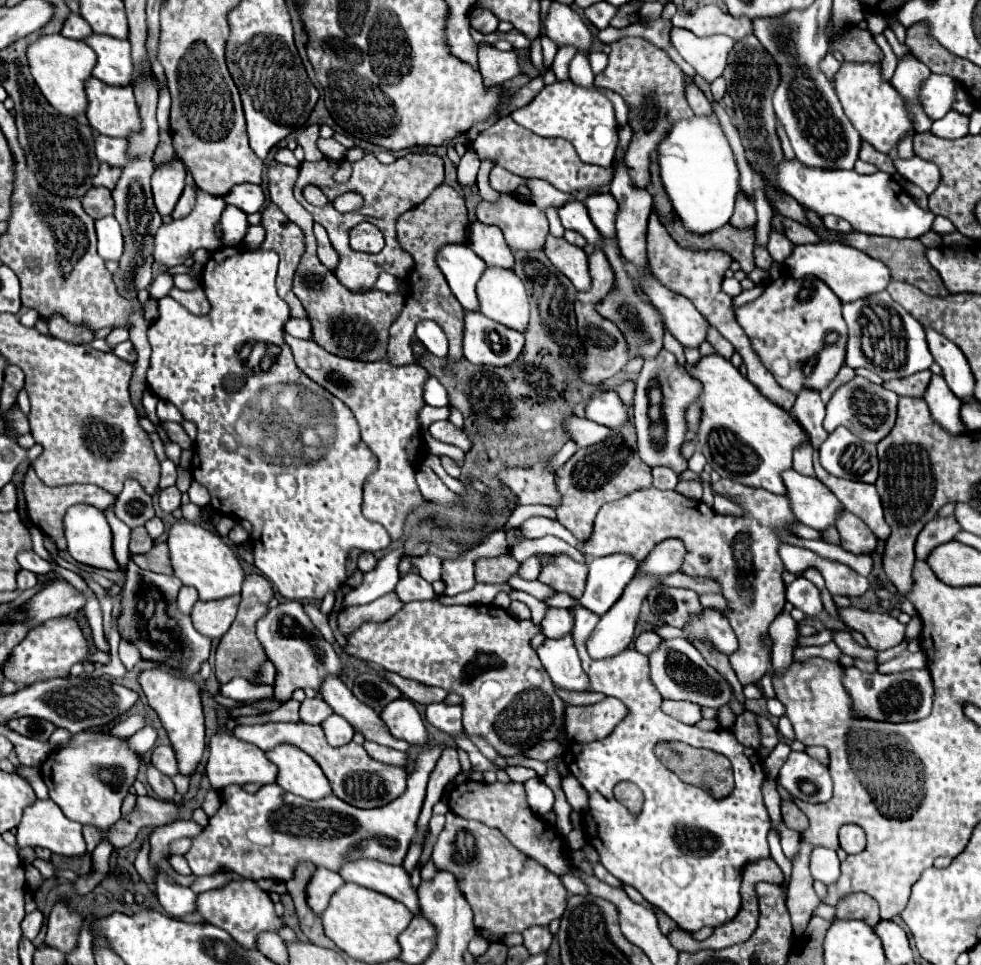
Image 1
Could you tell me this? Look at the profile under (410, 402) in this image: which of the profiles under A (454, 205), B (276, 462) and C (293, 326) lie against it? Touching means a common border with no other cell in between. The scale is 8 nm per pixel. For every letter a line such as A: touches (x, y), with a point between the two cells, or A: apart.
A: touches (398, 365)
B: touches (359, 432)
C: touches (297, 337)

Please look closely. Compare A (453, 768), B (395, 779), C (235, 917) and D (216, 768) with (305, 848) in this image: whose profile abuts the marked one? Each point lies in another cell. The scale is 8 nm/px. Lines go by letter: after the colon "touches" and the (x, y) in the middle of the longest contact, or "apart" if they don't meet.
A: touches (425, 794)
B: touches (373, 807)
C: touches (249, 879)
D: touches (229, 785)

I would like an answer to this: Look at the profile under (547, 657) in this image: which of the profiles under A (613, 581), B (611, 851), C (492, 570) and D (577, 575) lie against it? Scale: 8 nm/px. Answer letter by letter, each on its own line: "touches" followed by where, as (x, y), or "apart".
A: apart
B: touches (581, 661)
C: apart
D: apart

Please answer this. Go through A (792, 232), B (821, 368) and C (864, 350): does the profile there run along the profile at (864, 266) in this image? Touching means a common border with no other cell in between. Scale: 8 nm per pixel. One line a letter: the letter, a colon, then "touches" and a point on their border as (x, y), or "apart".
A: touches (808, 243)
B: touches (817, 278)
C: touches (864, 297)

